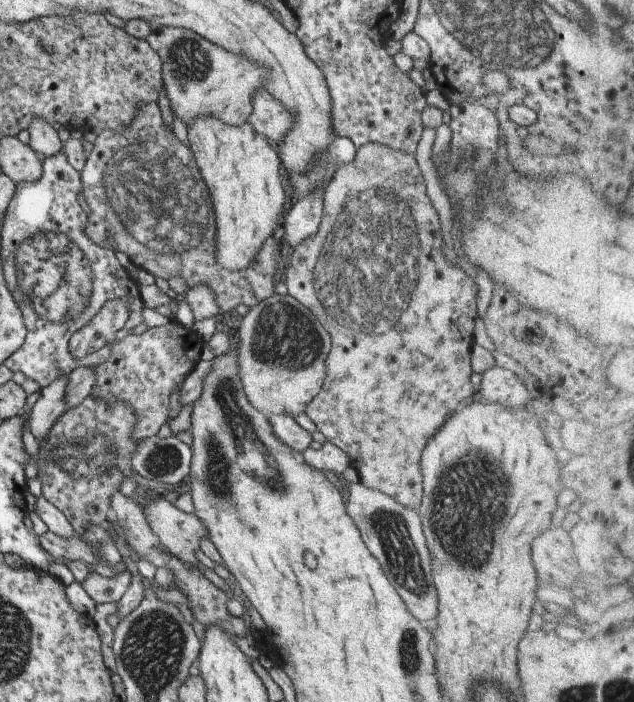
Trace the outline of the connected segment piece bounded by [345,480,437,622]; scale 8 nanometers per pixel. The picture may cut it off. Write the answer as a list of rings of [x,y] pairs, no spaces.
[[[359,480],[348,483],[348,487],[346,513],[359,530],[363,544],[381,565],[385,576],[391,580],[393,590],[407,606],[409,614],[419,622],[433,620],[437,616],[437,596],[433,588],[426,538],[422,533],[417,510],[404,507],[386,494],[363,486]]]

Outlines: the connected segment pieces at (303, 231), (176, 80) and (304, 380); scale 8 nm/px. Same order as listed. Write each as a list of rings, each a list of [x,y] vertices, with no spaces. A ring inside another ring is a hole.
[[[316,189],[291,206],[279,230],[290,248],[295,248],[319,228],[323,211],[323,189]]]
[[[183,27],[156,28],[144,39],[160,58],[162,88],[172,116],[185,125],[190,125],[197,117],[211,117],[230,127],[248,122],[252,94],[255,89],[262,88],[266,75],[263,67],[257,67],[245,57],[225,52]]]
[[[274,293],[249,307],[237,331],[240,385],[253,408],[265,415],[299,416],[322,387],[330,334],[294,298]]]

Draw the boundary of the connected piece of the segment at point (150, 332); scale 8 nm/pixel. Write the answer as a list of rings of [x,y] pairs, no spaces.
[[[170,320],[158,327],[145,328],[139,334],[132,332],[124,339],[115,341],[111,346],[108,346],[105,350],[108,358],[99,366],[93,368],[94,385],[92,386],[92,393],[94,398],[113,402],[115,405],[124,403],[130,408],[136,418],[130,430],[130,438],[133,441],[139,442],[144,438],[155,436],[161,425],[169,418],[169,394],[176,386],[181,387],[181,382],[199,360],[204,344],[205,342],[201,339],[199,333],[183,327],[176,320]]]

